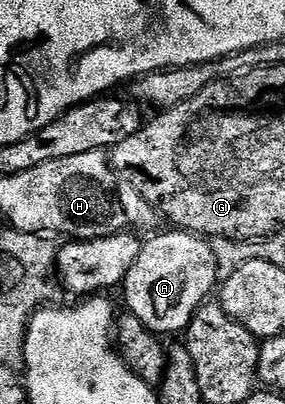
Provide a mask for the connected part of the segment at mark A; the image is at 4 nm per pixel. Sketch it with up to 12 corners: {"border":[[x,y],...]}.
{"border":[[169,229],[123,282],[128,312],[184,332],[219,277],[204,238]]}

